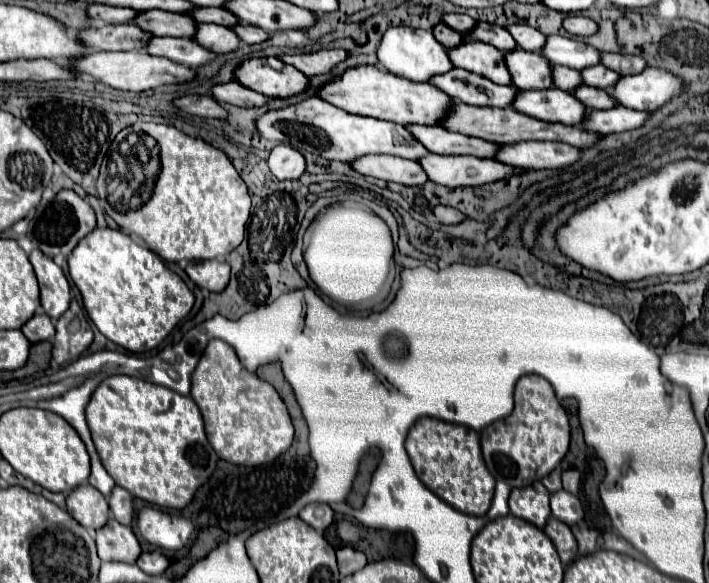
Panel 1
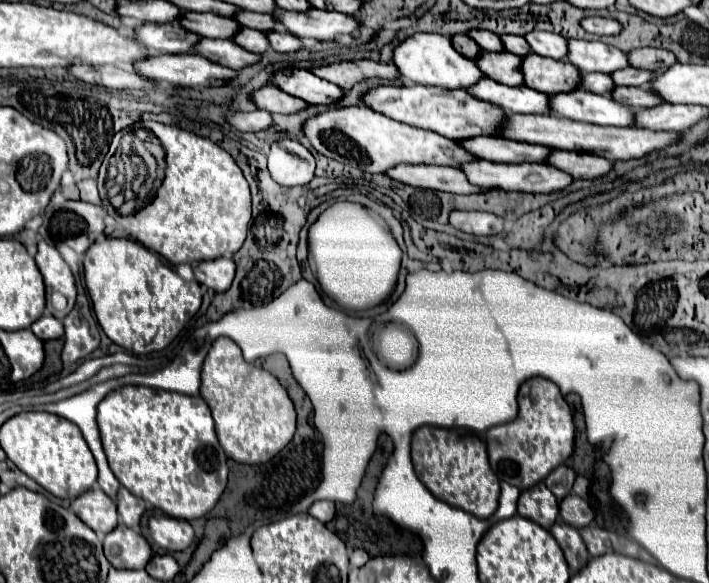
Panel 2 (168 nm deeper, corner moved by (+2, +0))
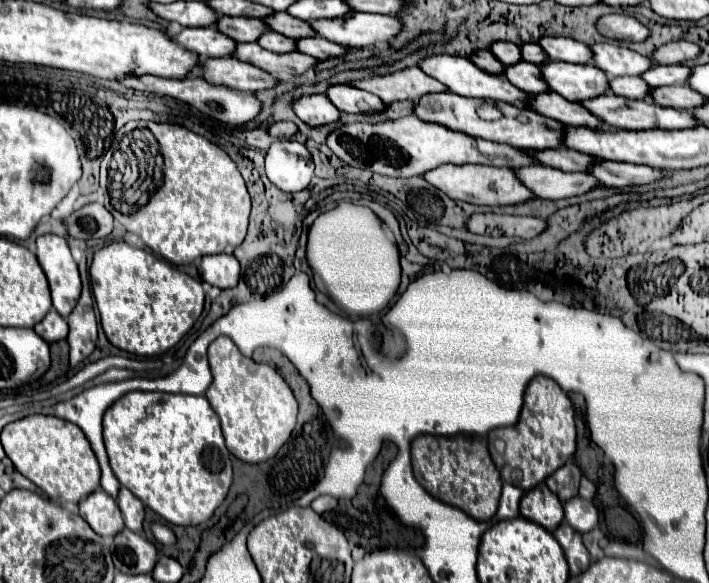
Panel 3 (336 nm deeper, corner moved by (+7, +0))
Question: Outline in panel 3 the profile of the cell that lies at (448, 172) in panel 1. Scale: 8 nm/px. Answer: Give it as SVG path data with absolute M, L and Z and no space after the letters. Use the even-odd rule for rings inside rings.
M546 165L516 171L522 183L526 183L526 187L530 187L540 199L566 199L602 187L592 173L566 173Z

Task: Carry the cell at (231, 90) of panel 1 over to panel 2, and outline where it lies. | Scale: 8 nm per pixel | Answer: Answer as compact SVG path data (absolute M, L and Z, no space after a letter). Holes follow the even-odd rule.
M269 85L253 91L251 101L255 103L257 109L263 109L267 113L297 113L303 107L307 107L307 103L303 103L301 99L291 97L279 91L277 87L269 87Z

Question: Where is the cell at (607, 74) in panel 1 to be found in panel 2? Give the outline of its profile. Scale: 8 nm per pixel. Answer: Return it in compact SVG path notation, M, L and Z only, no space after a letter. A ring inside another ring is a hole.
M625 67L625 69L617 69L611 73L611 79L615 85L647 85L657 73L651 71L643 71L643 69L633 69L633 67Z

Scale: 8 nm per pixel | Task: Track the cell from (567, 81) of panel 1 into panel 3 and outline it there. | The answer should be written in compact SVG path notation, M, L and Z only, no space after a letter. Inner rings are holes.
M616 77L610 79L610 87L614 87L614 93L628 99L650 99L652 93L652 87L642 77Z

